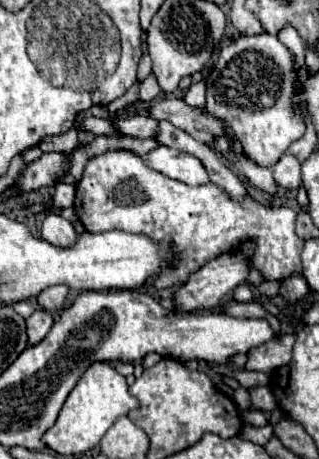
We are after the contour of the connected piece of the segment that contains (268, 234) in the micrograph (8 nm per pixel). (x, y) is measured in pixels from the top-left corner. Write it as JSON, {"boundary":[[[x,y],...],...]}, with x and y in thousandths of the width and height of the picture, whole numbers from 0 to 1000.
{"boundary":[[[335,329],[273,351],[254,394],[241,399],[235,420],[235,464],[260,495],[279,508],[329,508],[329,503],[392,503],[417,512],[461,512],[486,529],[536,529],[561,558],[545,582],[511,586],[473,599],[455,621],[486,630],[536,630],[549,621],[586,617],[605,590],[624,590],[655,564],[680,564],[680,556],[730,551],[755,529],[793,525],[799,547],[787,560],[787,586],[818,590],[837,612],[893,612],[918,595],[944,595],[944,542],[950,521],[925,512],[925,460],[900,451],[843,451],[806,442],[793,429],[768,429],[762,438],[730,438],[687,403],[649,399],[643,407],[592,407],[586,399],[530,390],[467,364],[448,359],[448,346],[411,329]]]}

